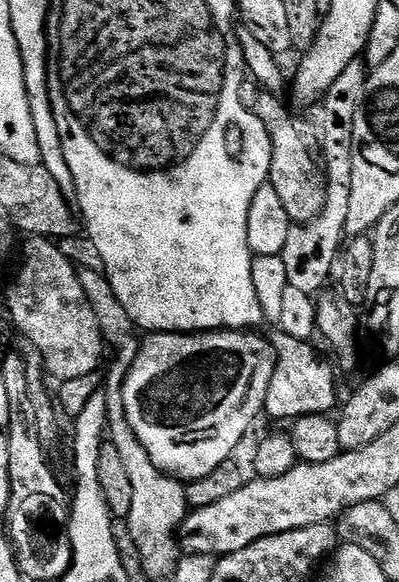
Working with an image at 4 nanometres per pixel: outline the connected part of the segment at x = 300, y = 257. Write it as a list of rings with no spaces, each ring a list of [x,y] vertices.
[[[363,61],[349,63],[313,109],[324,158],[323,162],[321,156],[326,175],[326,204],[313,222],[291,225],[281,254],[290,288],[309,296],[316,295],[325,284],[344,246],[345,224],[352,196],[352,129],[365,93],[367,75]]]

